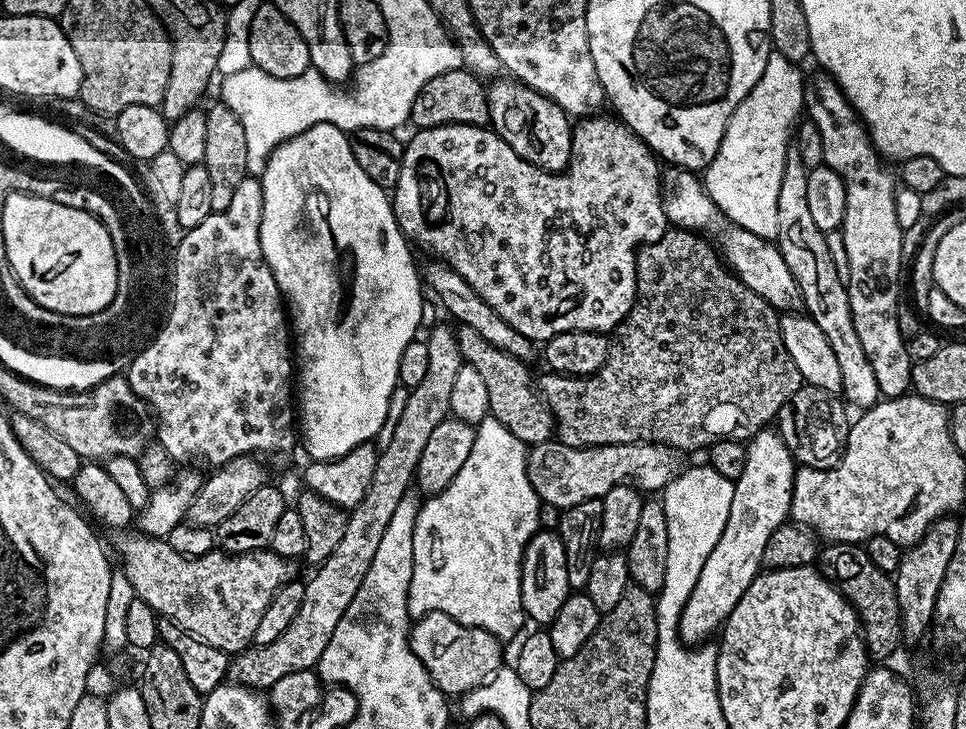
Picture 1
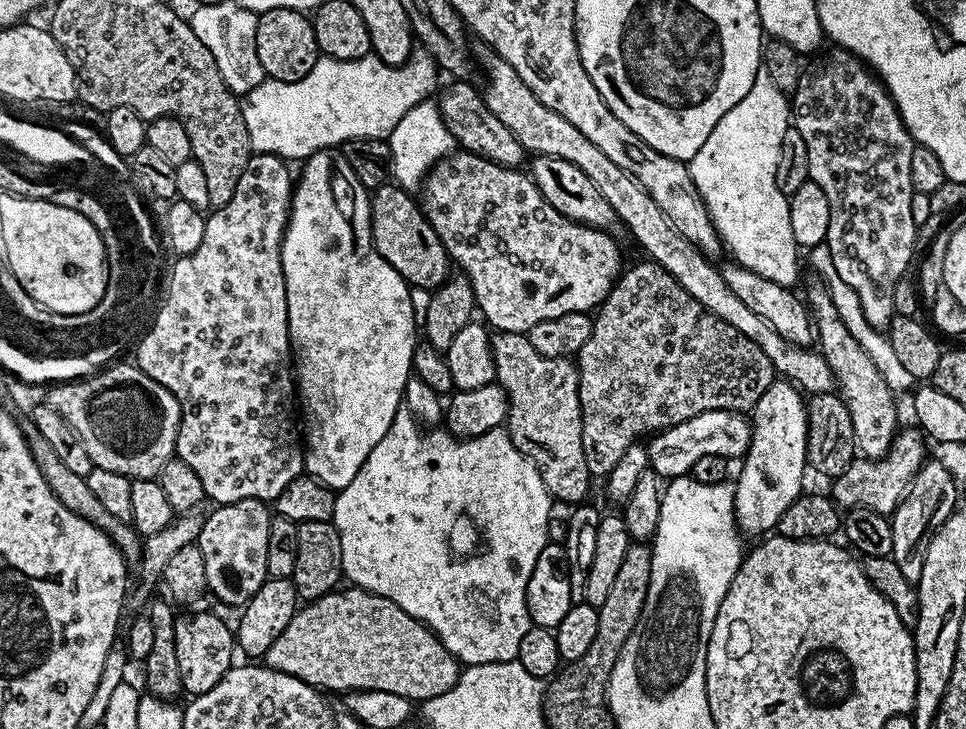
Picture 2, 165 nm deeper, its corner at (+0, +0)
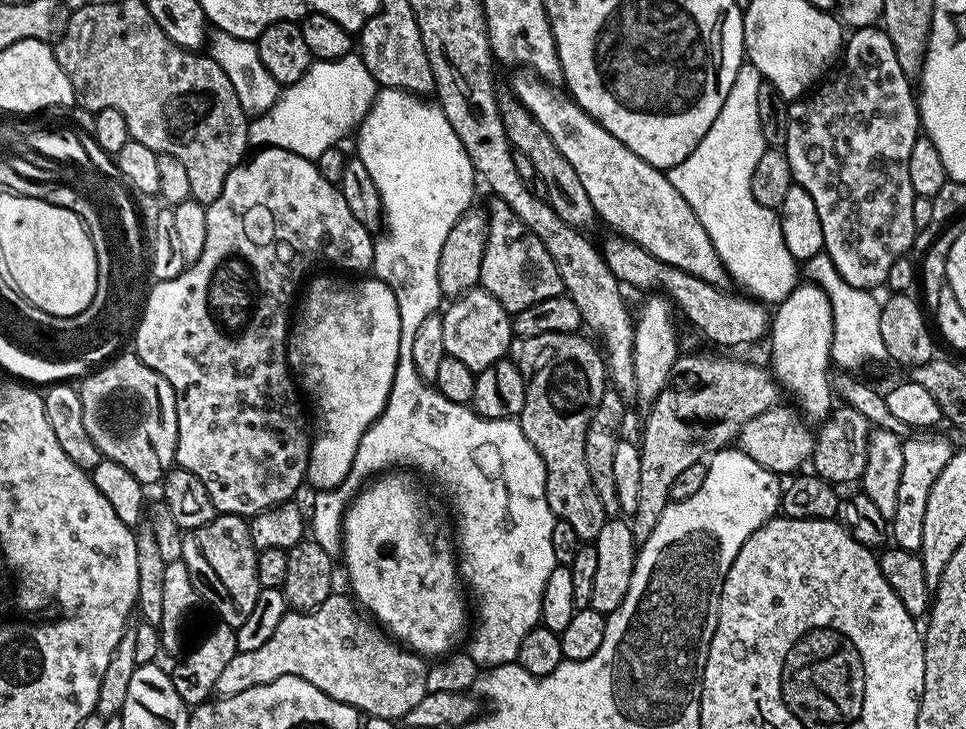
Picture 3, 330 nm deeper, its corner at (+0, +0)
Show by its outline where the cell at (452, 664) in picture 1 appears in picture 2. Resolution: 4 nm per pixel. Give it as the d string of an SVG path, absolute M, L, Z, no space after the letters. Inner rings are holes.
M355 586L345 589L345 592L328 592L322 598L297 607L294 618L290 618L290 626L286 626L286 630L274 638L274 646L266 650L263 663L269 668L290 674L317 690L341 694L386 690L390 694L402 694L413 702L423 702L438 694L446 694L446 690L458 682L462 671L460 661L452 657L450 650L446 650L446 646L425 624L406 614L406 610L394 602L376 596L373 592Z

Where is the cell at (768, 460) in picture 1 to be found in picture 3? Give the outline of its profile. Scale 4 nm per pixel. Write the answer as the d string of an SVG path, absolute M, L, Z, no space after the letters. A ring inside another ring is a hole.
M811 282L797 283L796 289L775 305L774 315L770 320L770 371L785 393L793 392L796 395L801 408L799 411L804 411L803 415L809 421L823 421L834 407L832 381L830 371L828 372L832 364L833 330L830 302L823 290Z

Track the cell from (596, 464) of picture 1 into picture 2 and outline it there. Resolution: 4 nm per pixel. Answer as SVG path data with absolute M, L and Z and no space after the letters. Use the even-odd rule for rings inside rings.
M710 410L681 424L675 424L672 428L657 431L649 440L652 441L647 441L646 447L651 471L661 478L675 478L689 475L694 462L698 462L698 458L706 458L706 454L729 458L743 457L752 441L752 426L747 415L726 410Z

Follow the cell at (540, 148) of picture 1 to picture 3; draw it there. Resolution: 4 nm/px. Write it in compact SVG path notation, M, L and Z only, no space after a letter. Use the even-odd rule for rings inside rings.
M608 234L604 244L602 243L602 251L606 266L610 266L621 285L628 287L629 284L632 288L641 288L644 294L667 296L678 309L679 315L684 315L712 343L709 345L719 346L724 350L736 350L732 348L740 348L743 344L756 344L763 336L765 339L769 335L770 312L758 300L744 294L735 296L732 292L724 292L728 290L706 282L678 266L670 266L654 258L649 252L642 250L642 246L624 239L619 234Z

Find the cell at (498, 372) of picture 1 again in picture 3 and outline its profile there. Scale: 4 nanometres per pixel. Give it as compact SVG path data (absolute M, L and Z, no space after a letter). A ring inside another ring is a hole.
M534 334L534 338L516 336L512 341L510 358L518 366L526 386L526 402L518 419L522 434L526 434L530 446L538 450L544 463L546 502L553 516L570 522L580 542L594 542L598 538L598 530L602 530L606 513L602 502L598 502L598 490L594 490L590 470L586 470L586 430L606 391L606 365L601 349L584 334Z

